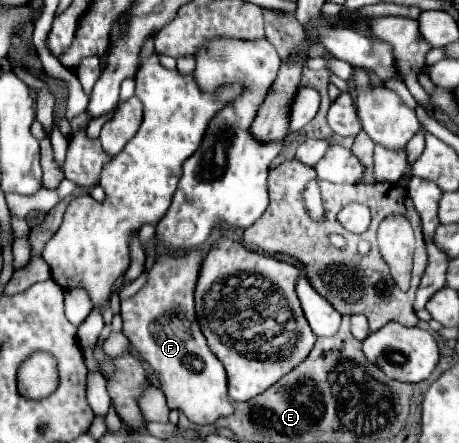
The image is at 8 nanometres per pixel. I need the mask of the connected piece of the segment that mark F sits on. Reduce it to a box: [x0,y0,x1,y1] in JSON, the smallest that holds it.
[121,248,235,424]

